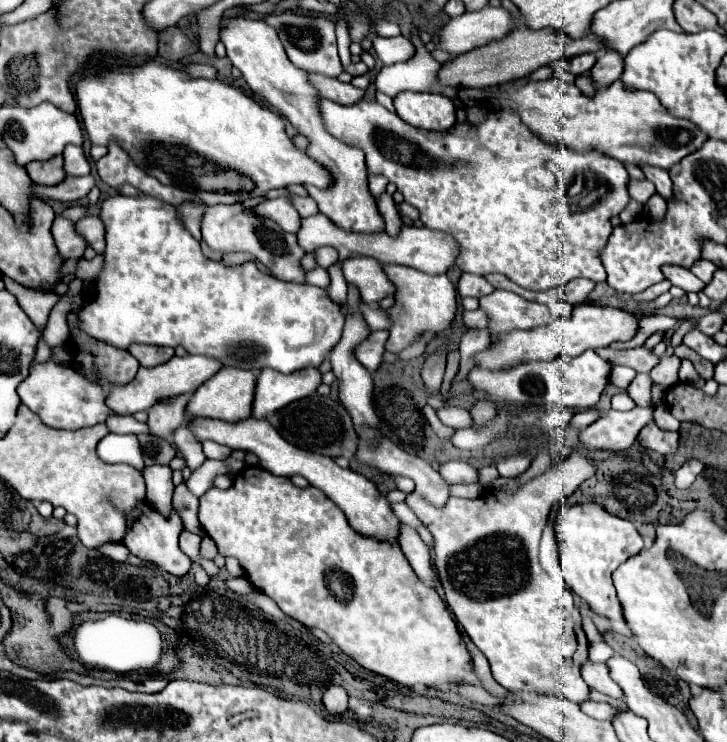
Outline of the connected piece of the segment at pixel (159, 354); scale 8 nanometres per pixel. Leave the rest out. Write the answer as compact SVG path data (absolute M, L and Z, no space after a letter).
M132 344L128 352L142 366L158 366L174 356L174 350L170 346L152 346L152 344Z

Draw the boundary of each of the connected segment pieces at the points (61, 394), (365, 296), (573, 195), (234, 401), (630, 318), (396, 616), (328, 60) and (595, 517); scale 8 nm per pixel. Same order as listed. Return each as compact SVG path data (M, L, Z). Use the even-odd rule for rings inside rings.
M52 360L46 364L32 362L30 376L20 384L18 396L46 426L52 428L78 430L100 424L110 416L110 408L104 402L106 394L98 384L84 380L72 366L52 364Z
M368 256L350 258L342 262L342 270L346 282L352 282L360 288L360 296L366 304L376 304L382 298L396 294L396 286L388 280L378 260Z
M324 98L320 102L328 132L344 144L362 148L368 172L384 174L390 182L394 182L402 192L404 202L418 208L420 220L426 228L444 232L456 240L456 266L462 272L480 276L500 272L528 290L558 288L572 278L590 278L594 282L606 280L600 250L608 244L612 234L610 218L618 216L630 202L630 176L620 162L596 156L596 152L592 152L592 156L580 156L560 146L546 144L534 136L514 112L508 110L490 112L480 126L462 122L454 124L446 132L430 132L406 124L396 112L386 110L378 102L360 100L354 106L342 106ZM538 166L554 170L554 190L560 192L560 196L552 196L552 202L566 200L570 210L560 210L560 204L552 204L550 208L550 196L542 196L542 188L532 188L526 182L526 172Z
M226 366L212 378L208 378L192 396L192 400L186 406L186 418L196 418L196 416L206 416L206 418L218 418L218 420L228 420L236 422L240 418L250 418L252 416L252 400L254 400L254 390L256 390L256 372L254 370L242 370L242 368L232 368Z
M578 304L570 320L560 318L534 330L512 330L508 334L502 334L492 348L486 348L484 352L476 354L476 366L502 370L528 360L552 360L560 354L580 356L588 348L604 348L616 340L632 340L636 332L638 332L638 316L632 314L630 310L616 306L602 306L602 304Z
M248 466L244 470L240 470L236 476L234 476L234 482L230 488L226 490L218 490L218 488L210 488L206 494L200 496L200 510L198 510L198 520L204 528L204 532L216 542L218 546L218 552L222 556L234 556L238 558L240 566L244 568L248 580L260 590L264 592L266 596L270 596L278 608L282 612L286 612L288 616L300 620L304 626L310 626L310 628L320 628L324 630L348 656L352 656L360 666L380 674L380 676L386 676L390 680L396 680L398 684L404 684L404 686L414 686L416 682L418 684L424 684L424 686L438 686L438 684L456 684L456 682L464 682L468 680L468 676L472 676L472 664L468 662L470 656L466 652L466 648L462 646L460 642L460 632L456 628L456 622L452 618L452 614L448 612L448 606L442 602L442 598L430 590L428 586L424 586L420 582L420 578L412 572L412 566L408 564L406 556L400 552L400 546L398 544L384 544L384 542L378 542L378 540L372 540L372 538L366 538L362 534L358 534L346 520L344 512L324 496L324 492L320 492L318 488L314 486L308 486L308 488L296 488L290 478L284 478L284 476L272 476L268 470L260 468L260 466Z
M282 12L276 16L268 16L266 22L270 26L276 28L288 58L292 60L292 64L296 64L298 68L304 68L308 72L318 72L324 76L338 76L338 72L342 72L342 64L338 58L338 50L336 50L336 34L334 34L334 20L326 18L326 16L300 16L294 12Z
M584 500L580 504L566 506L560 512L556 520L556 538L564 576L572 592L586 600L596 614L622 620L622 608L612 584L612 570L644 548L644 540L636 526L630 520L608 512L600 502Z

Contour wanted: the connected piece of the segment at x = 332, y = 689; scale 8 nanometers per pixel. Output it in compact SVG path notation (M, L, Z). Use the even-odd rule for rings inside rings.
M328 686L322 698L326 710L330 714L342 714L348 708L348 692L342 686Z

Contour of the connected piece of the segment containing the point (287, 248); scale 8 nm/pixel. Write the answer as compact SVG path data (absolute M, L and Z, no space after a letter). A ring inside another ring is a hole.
M240 204L206 206L204 218L202 218L202 238L206 240L206 244L212 250L222 252L222 254L230 254L230 252L248 252L248 254L252 254L278 280L298 282L298 284L304 282L306 270L300 264L300 260L304 256L304 250L298 246L296 234L284 232L272 220L268 220L268 226L264 226L264 218L260 218L252 212L246 212Z

